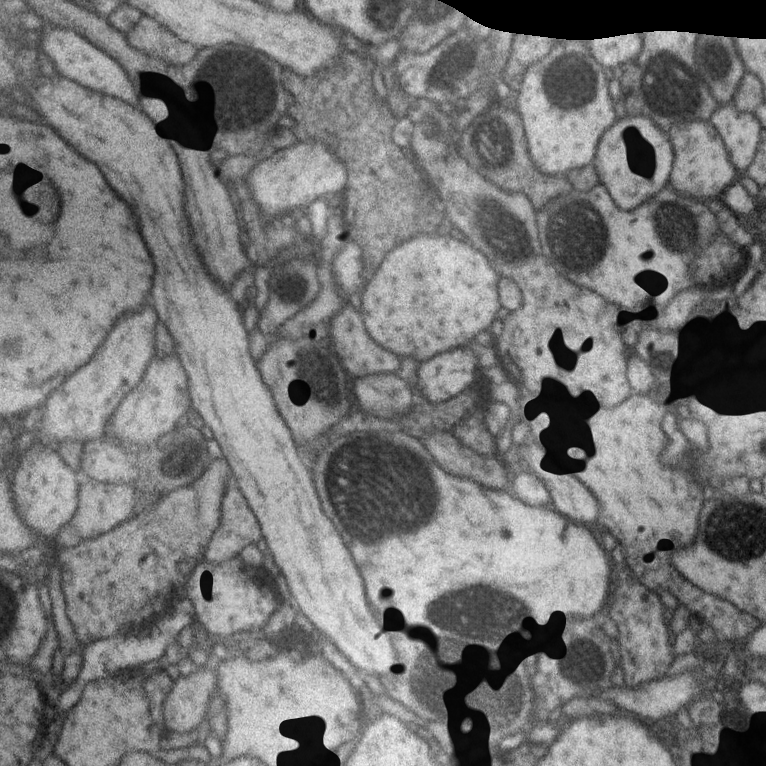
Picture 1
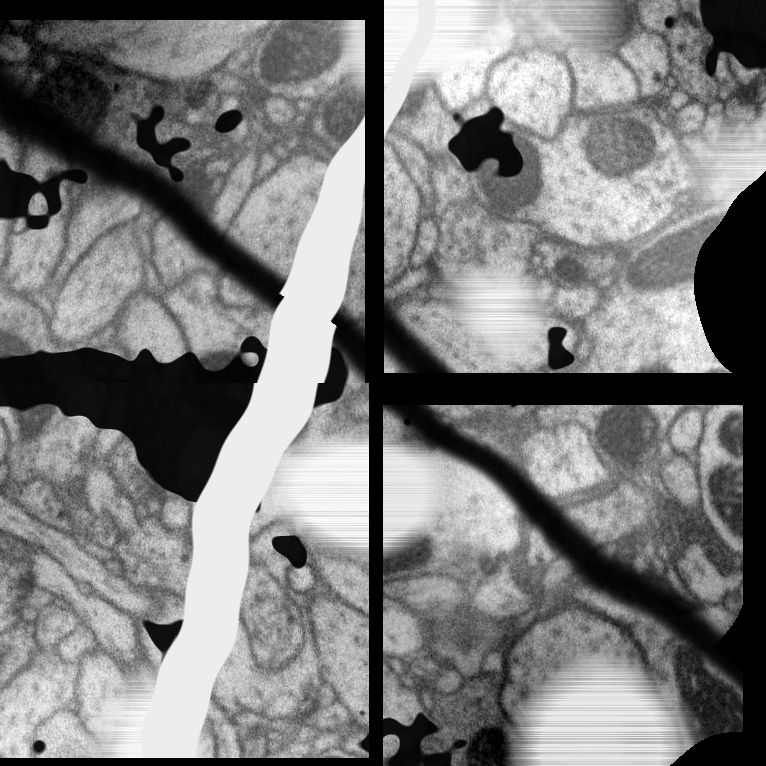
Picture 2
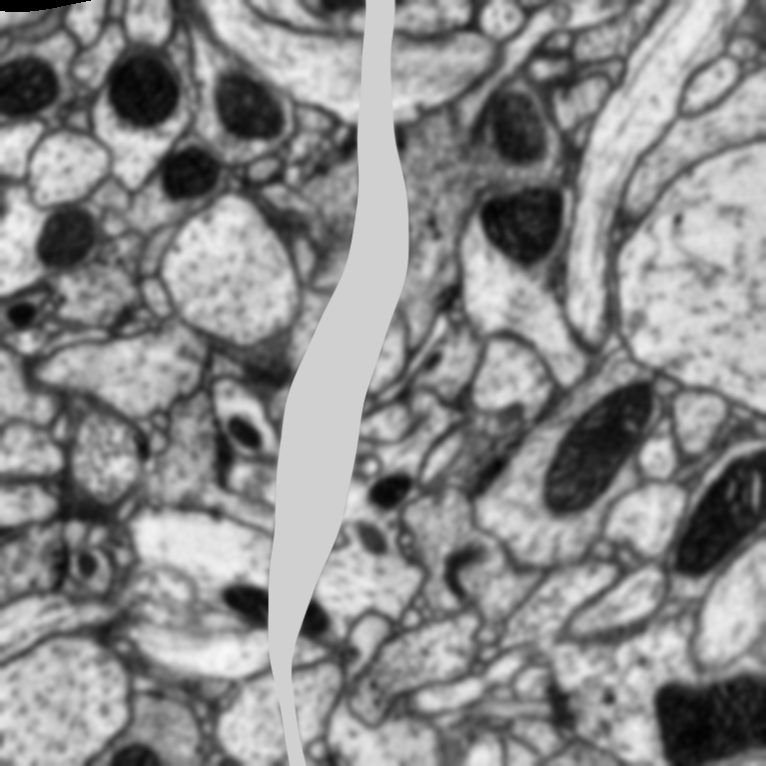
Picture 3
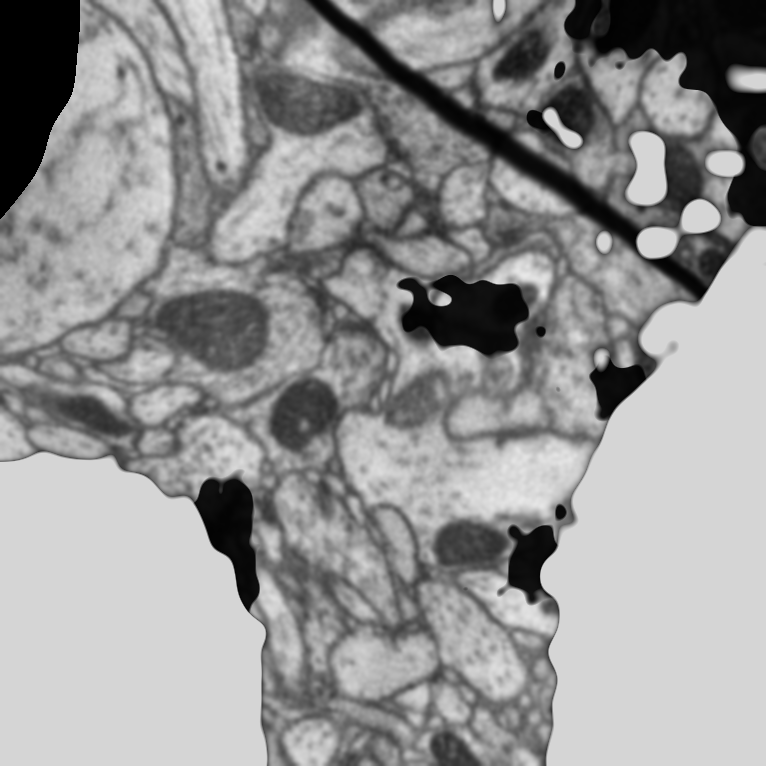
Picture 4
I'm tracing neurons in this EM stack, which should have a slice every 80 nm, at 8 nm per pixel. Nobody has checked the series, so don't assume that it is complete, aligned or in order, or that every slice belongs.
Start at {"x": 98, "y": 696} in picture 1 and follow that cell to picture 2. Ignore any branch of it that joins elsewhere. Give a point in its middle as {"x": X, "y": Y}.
{"x": 48, "y": 685}

